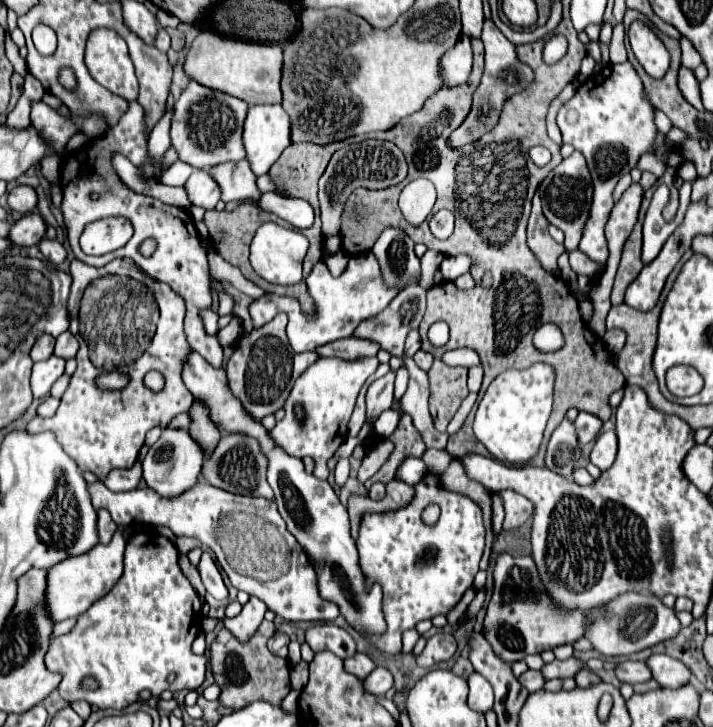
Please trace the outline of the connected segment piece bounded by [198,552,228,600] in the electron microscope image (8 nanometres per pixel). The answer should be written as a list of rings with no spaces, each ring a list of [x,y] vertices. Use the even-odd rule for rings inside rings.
[[[208,552],[202,554],[202,560],[200,560],[200,576],[202,576],[202,582],[204,582],[204,588],[210,596],[214,596],[216,600],[228,600],[228,588],[222,580],[222,574],[216,566],[216,562],[212,560],[212,556]]]

